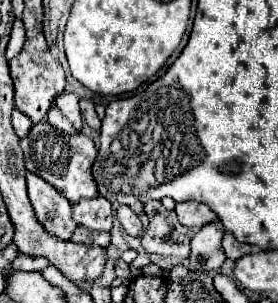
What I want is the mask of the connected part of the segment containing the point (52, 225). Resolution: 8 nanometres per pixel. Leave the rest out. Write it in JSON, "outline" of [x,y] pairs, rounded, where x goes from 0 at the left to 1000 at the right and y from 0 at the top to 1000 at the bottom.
{"outline":[[[112,568],[97,574],[97,620],[133,726],[162,746],[162,759],[191,779],[212,779],[219,792],[248,792],[277,752],[277,739],[255,726],[248,660],[155,587]]]}

